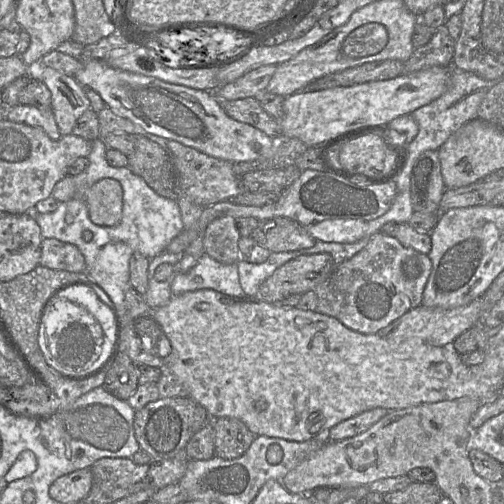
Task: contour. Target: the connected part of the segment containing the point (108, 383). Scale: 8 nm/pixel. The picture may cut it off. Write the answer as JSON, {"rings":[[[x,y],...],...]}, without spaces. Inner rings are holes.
{"rings":[[[119,352],[108,369],[103,387],[118,399],[127,401],[139,385],[139,370],[136,363]]]}

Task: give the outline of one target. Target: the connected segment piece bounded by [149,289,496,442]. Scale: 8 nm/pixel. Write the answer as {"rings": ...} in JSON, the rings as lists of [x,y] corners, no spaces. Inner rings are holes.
{"rings":[[[200,289],[196,291],[190,291],[190,292],[184,292],[180,295],[173,296],[170,301],[161,307],[158,307],[156,309],[150,309],[149,315],[153,317],[153,319],[156,320],[156,322],[160,325],[162,330],[164,331],[164,334],[166,337],[170,340],[171,346],[172,346],[172,352],[171,354],[166,357],[166,363],[161,367],[162,372],[163,371],[168,371],[170,373],[173,373],[175,376],[177,376],[180,381],[183,383],[183,385],[187,388],[189,392],[190,398],[192,398],[194,401],[199,403],[202,407],[204,407],[207,412],[210,414],[212,418],[222,418],[222,417],[234,417],[239,420],[241,420],[251,432],[253,432],[256,436],[267,436],[267,437],[277,437],[277,438],[283,438],[285,440],[289,441],[296,441],[296,442],[305,442],[308,440],[313,439],[317,435],[325,435],[328,434],[329,430],[335,426],[336,424],[349,419],[351,417],[357,416],[367,410],[371,410],[374,408],[385,408],[387,410],[395,410],[395,409],[405,409],[408,407],[412,406],[417,406],[421,404],[428,404],[428,403],[435,403],[439,401],[444,401],[444,400],[454,400],[454,399],[460,399],[463,397],[469,397],[469,398],[478,398],[478,400],[481,400],[482,402],[485,402],[487,400],[491,400],[494,398],[496,395],[495,392],[493,392],[490,387],[486,386],[485,384],[481,383],[479,380],[476,379],[476,376],[473,374],[471,367],[467,366],[461,358],[461,355],[457,353],[451,346],[435,346],[431,345],[425,341],[423,341],[420,338],[407,338],[404,340],[387,340],[383,337],[381,337],[378,333],[377,334],[363,334],[357,331],[354,331],[347,326],[345,326],[343,323],[341,323],[338,319],[328,316],[325,314],[321,314],[319,312],[315,311],[306,311],[306,310],[301,310],[298,307],[284,307],[279,303],[268,303],[262,299],[260,299],[258,296],[257,297],[232,297],[220,292],[217,292],[212,289]]]}

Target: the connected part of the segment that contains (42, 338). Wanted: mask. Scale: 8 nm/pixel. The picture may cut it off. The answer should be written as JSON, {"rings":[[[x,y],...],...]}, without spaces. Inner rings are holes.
{"rings":[[[51,297],[43,309],[38,344],[48,364],[69,376],[92,373],[109,358],[112,347],[99,322],[85,307],[60,297]]]}

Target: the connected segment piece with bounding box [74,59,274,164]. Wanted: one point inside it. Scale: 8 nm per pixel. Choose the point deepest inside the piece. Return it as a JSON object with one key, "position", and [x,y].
{"position":[195,118]}

